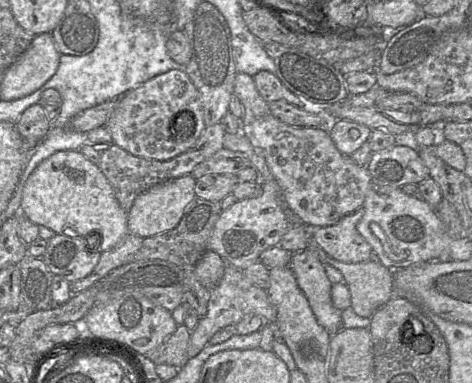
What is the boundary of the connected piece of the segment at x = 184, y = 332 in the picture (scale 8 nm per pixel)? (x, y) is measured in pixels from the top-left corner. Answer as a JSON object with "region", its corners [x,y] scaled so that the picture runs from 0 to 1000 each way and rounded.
{"region":[[[379,849],[339,901],[309,922],[331,953],[354,950],[388,958],[400,940],[398,898],[405,867],[392,849]]]}

